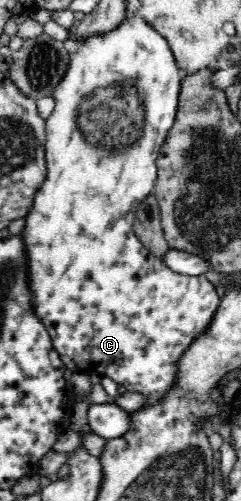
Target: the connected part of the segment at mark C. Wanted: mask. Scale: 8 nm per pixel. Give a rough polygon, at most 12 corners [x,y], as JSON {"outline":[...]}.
{"outline":[[70,37],[18,237],[66,369],[154,404],[220,296],[140,242],[182,82]]}

